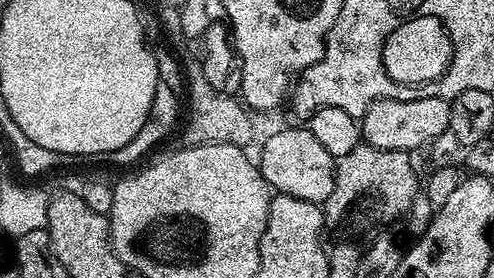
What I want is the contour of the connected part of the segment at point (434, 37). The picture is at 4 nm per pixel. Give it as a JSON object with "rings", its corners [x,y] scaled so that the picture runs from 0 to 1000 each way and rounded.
{"rings":[[[848,68],[791,133],[783,176],[771,176],[767,227],[775,270],[791,291],[800,320],[816,327],[816,342],[828,342],[828,356],[836,356],[836,335],[848,335],[848,356],[868,356],[877,313],[885,313],[893,284],[905,277],[909,162],[885,76]]]}

